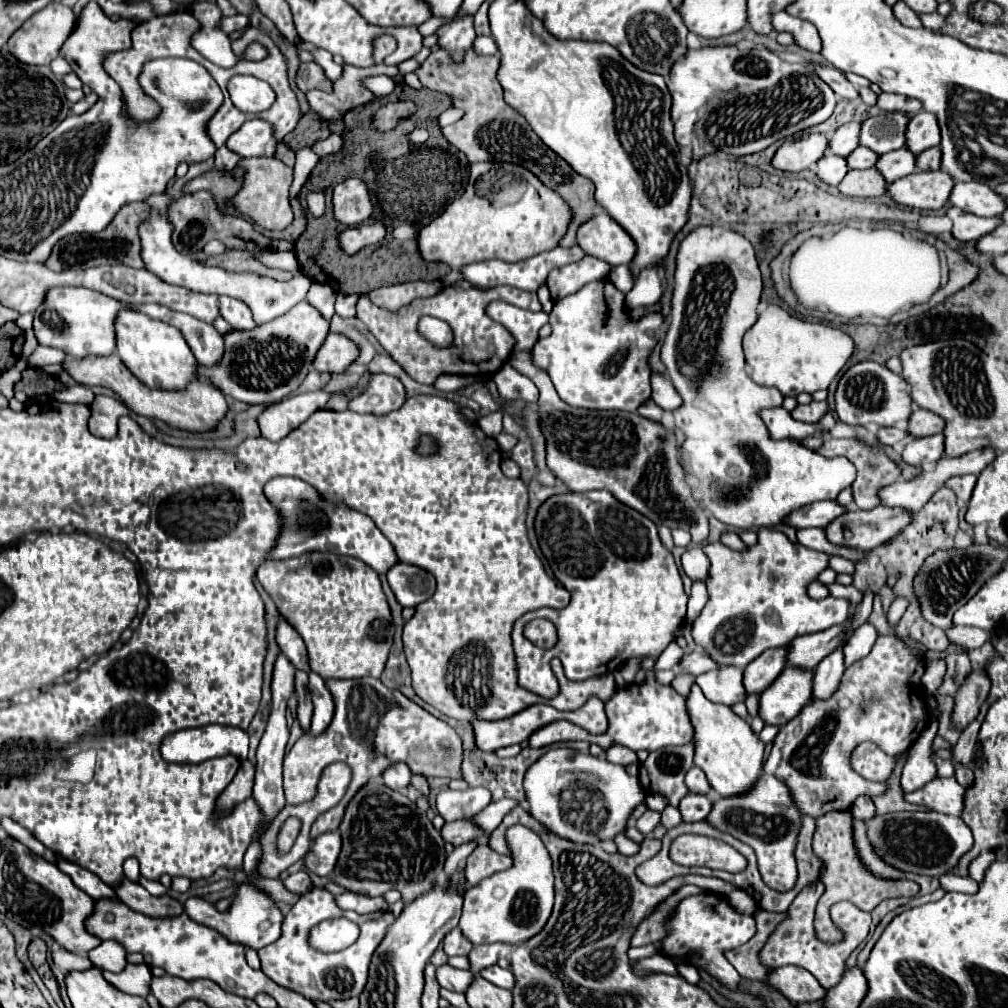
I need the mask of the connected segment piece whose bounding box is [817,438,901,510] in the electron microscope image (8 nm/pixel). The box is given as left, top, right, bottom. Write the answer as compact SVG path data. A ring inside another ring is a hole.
M837 438L837 440L827 440L823 442L823 446L817 450L821 456L825 458L833 458L833 456L845 456L849 462L855 464L857 468L857 478L853 482L853 498L857 508L861 510L871 510L877 504L881 504L879 498L879 490L881 486L891 486L893 482L897 482L901 478L901 468L883 452L883 450L873 450L871 446L859 442L857 438Z

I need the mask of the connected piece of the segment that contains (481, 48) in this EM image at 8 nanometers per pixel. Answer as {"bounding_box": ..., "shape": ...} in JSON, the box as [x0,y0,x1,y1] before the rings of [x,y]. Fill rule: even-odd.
{"bounding_box":[473,36,497,54],"shape":[[[477,36],[475,42],[473,42],[473,48],[479,54],[497,54],[497,44],[489,36]]]}

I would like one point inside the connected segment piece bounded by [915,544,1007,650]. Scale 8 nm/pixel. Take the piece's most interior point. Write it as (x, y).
(948, 579)

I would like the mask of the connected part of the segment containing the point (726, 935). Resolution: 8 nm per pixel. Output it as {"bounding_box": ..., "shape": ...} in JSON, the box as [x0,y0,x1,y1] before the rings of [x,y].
{"bounding_box":[661,894,755,988],"shape":[[[703,894],[703,896],[689,896],[679,906],[675,916],[667,922],[669,936],[663,940],[661,952],[665,956],[677,958],[677,956],[691,956],[691,964],[707,970],[715,978],[719,978],[725,986],[735,988],[741,980],[737,970],[727,962],[723,956],[723,950],[737,948],[755,934],[755,918],[747,914],[737,914],[727,898],[719,894]]]}

